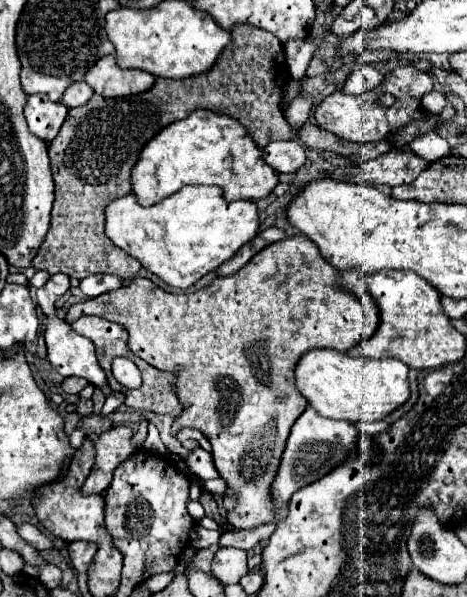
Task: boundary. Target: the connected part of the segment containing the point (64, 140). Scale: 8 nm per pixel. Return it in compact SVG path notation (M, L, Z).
M235 26L231 30L231 42L225 46L225 50L219 54L215 66L203 74L183 78L183 80L167 80L167 78L157 78L153 88L127 96L127 98L105 98L103 108L101 108L101 96L93 94L91 100L81 106L81 108L71 108L61 132L57 138L49 144L49 158L51 158L51 170L53 170L53 180L55 180L55 204L51 212L51 228L47 232L47 238L43 246L37 250L33 266L37 270L47 270L49 274L63 272L71 278L87 278L91 274L113 274L121 280L131 280L139 272L139 260L131 258L127 252L119 250L105 234L105 222L103 222L103 210L111 200L117 200L119 196L131 194L131 168L137 162L137 156L141 148L157 134L163 130L163 126L187 118L193 110L197 108L207 108L211 112L227 114L241 122L255 144L259 148L265 148L273 140L299 140L301 144L317 150L327 150L335 152L341 156L357 156L367 160L375 160L391 150L391 144L387 140L381 142L367 142L367 144L357 144L357 142L347 142L347 140L337 140L337 136L313 126L307 122L307 126L299 132L293 132L283 116L281 110L281 92L283 86L289 82L287 74L287 64L285 64L285 54L283 54L283 44L271 34L255 26Z

